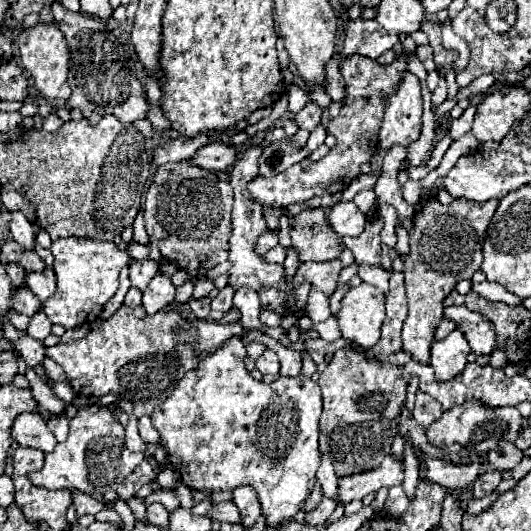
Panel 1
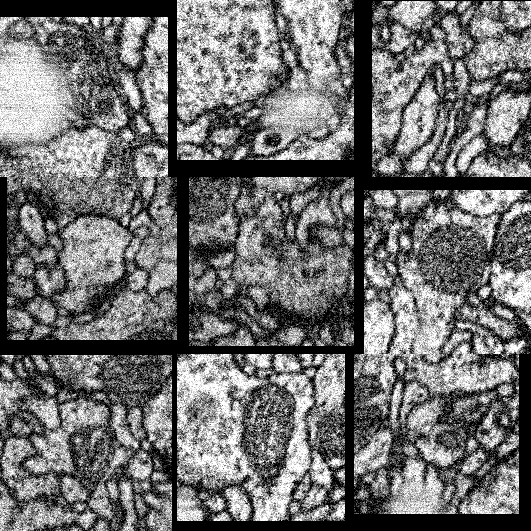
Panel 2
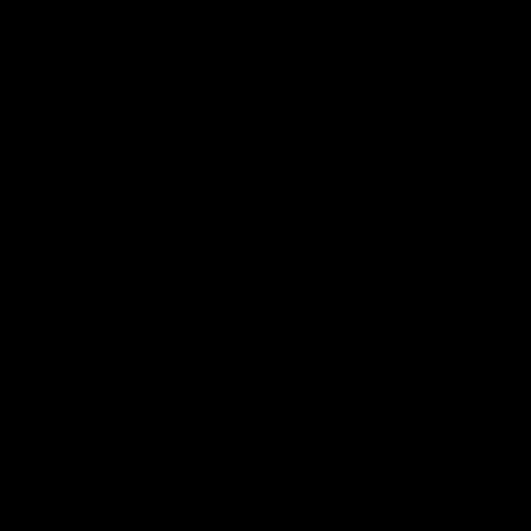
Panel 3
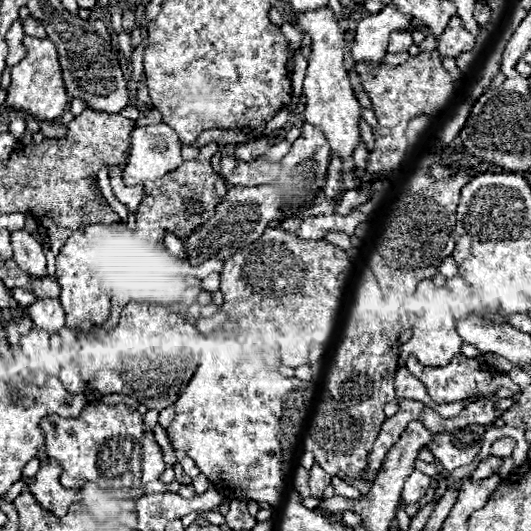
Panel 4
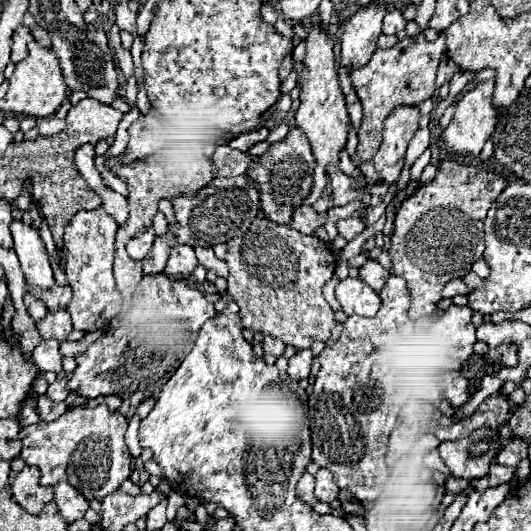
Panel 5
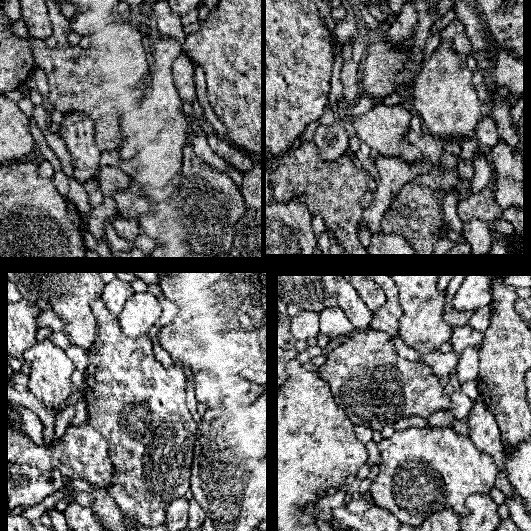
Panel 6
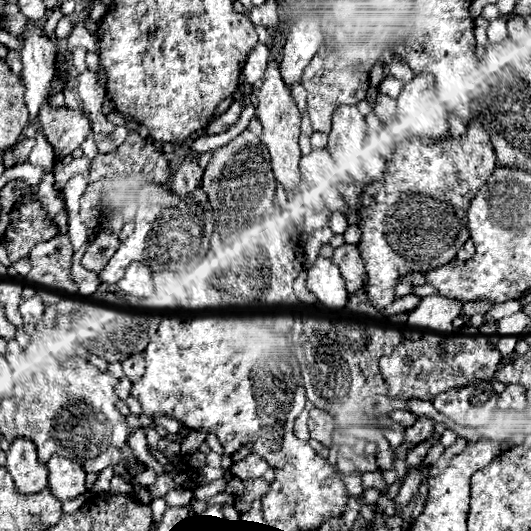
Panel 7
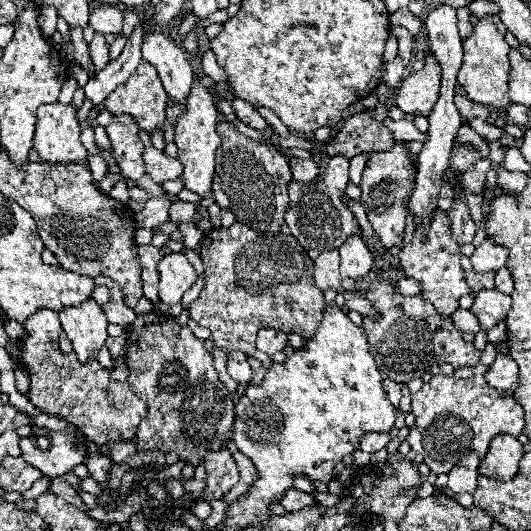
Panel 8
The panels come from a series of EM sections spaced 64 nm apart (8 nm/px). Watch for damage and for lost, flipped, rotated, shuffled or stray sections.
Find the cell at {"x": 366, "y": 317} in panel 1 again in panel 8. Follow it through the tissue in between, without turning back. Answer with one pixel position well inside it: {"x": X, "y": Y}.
{"x": 176, "y": 277}

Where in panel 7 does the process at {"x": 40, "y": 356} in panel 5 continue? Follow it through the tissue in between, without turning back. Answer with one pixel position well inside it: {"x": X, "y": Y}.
{"x": 3, "y": 328}

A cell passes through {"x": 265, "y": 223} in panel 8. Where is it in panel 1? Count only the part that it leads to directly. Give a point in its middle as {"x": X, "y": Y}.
{"x": 309, "y": 119}

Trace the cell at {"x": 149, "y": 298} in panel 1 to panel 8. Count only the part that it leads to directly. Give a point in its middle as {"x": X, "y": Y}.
{"x": 354, "y": 259}

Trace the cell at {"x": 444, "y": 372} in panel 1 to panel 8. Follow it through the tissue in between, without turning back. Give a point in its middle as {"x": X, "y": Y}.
{"x": 88, "y": 328}

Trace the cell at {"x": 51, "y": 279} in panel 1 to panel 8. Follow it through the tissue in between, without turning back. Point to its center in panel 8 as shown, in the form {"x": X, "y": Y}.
{"x": 489, "y": 307}

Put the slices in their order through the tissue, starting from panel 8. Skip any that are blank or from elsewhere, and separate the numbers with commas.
8, 7, 6, 5, 4, 2, 1

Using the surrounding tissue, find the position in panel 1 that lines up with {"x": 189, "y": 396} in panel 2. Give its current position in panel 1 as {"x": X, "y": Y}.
{"x": 202, "y": 404}

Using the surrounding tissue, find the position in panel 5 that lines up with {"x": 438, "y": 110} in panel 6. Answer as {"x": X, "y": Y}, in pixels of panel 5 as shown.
{"x": 41, "y": 100}

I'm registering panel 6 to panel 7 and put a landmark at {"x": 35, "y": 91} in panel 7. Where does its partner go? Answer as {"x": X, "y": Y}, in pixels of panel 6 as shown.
{"x": 408, "y": 82}

